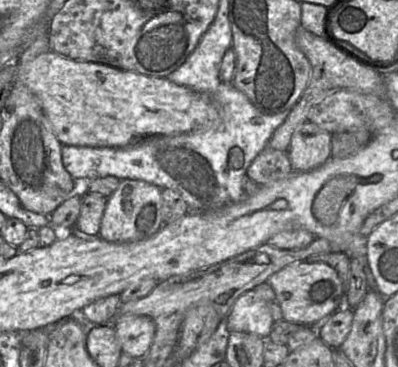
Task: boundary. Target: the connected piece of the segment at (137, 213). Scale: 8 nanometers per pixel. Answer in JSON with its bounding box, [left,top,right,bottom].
[98,180,163,243]

